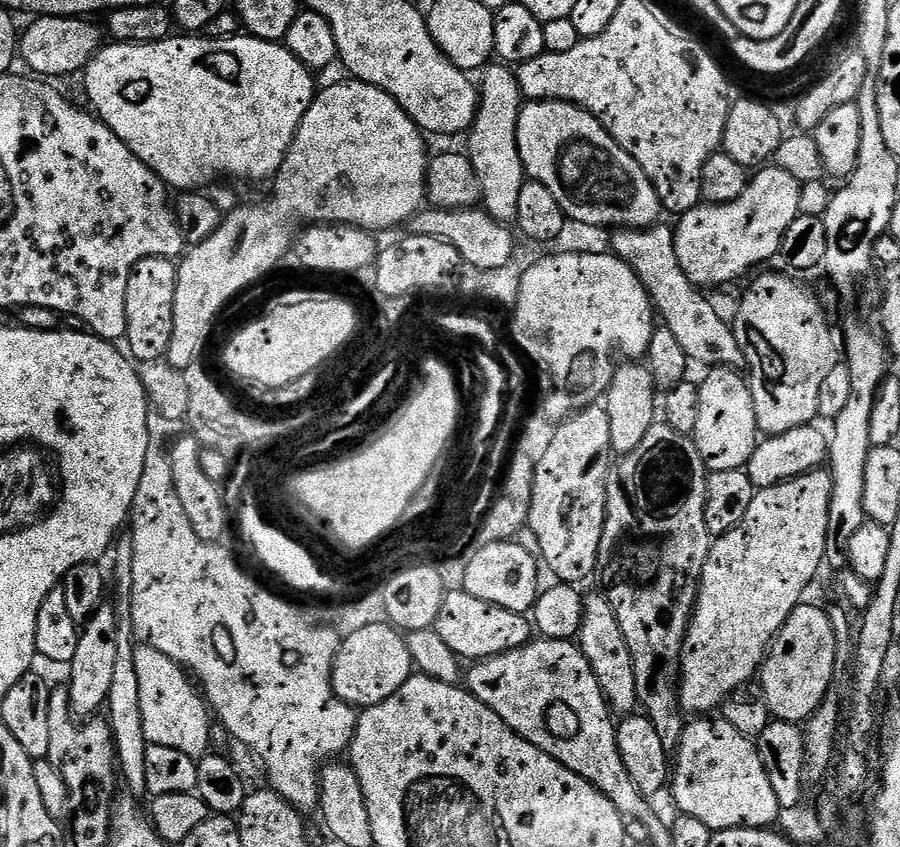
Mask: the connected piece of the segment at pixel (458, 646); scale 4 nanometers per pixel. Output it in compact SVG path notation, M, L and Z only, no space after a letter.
M463 590L445 591L442 610L438 610L434 627L438 634L442 634L442 642L446 642L446 646L450 646L456 656L468 662L500 656L513 648L522 648L529 643L534 632L527 615L482 602L482 598L474 598L474 594Z

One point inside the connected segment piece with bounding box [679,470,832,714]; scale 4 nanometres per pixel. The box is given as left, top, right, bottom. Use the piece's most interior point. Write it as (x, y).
(755, 576)

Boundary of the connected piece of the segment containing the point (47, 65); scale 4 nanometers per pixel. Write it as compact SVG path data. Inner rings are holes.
M36 16L28 29L23 29L18 40L18 56L29 68L29 73L40 78L72 76L83 73L88 63L100 53L106 36L95 24L95 19L83 16ZM104 40L104 41L103 41ZM32 71L32 72L31 72Z

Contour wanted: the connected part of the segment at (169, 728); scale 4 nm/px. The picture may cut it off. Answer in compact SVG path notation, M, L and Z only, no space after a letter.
M147 642L134 648L134 663L138 672L138 686L141 688L142 726L147 743L170 746L170 750L182 750L182 754L197 758L209 755L210 708L189 673L175 660L162 654L162 650Z

